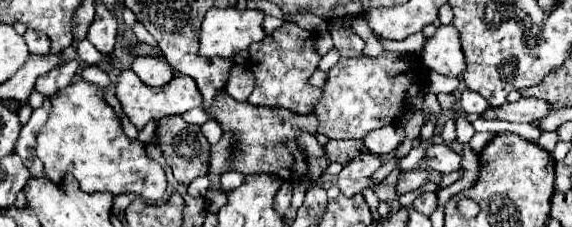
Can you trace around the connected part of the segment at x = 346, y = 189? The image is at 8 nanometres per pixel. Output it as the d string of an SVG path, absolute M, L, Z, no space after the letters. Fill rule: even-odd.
M359 154L357 158L353 158L333 180L333 184L341 190L341 194L345 196L353 196L357 192L361 192L363 188L367 188L369 176L381 166L381 160L373 154Z

